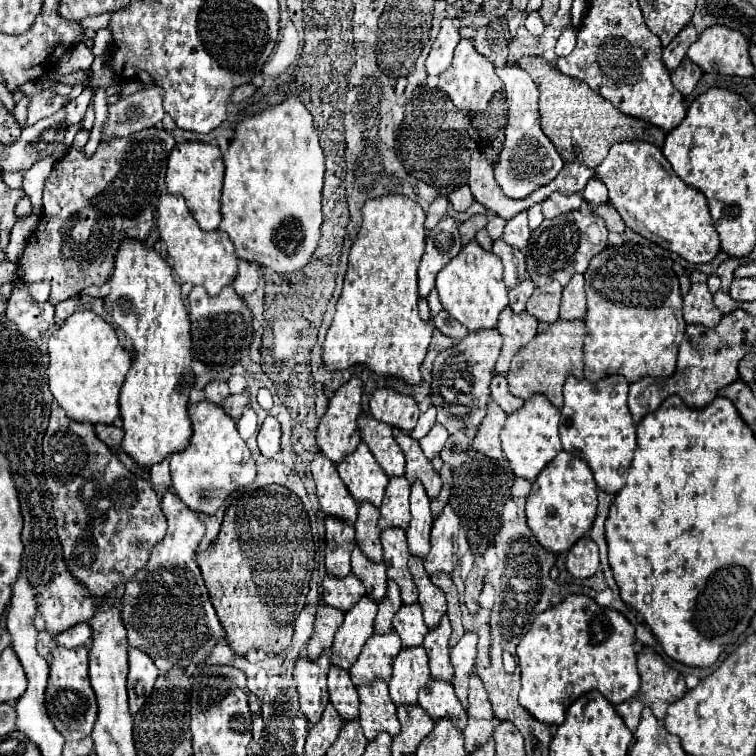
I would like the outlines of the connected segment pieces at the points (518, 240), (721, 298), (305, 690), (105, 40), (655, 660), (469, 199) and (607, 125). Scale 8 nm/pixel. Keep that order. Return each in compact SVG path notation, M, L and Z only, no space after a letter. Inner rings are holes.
M525 211L507 221L507 227L505 227L505 233L503 233L503 241L507 245L523 249L527 245L529 237L531 237L531 229L527 225L527 213Z
M723 291L715 293L715 295L713 295L713 299L715 299L717 309L719 309L723 315L727 313L727 307L743 307L743 305L741 305L741 301L735 301L729 293L723 293Z
M331 651L323 653L317 661L309 661L299 657L295 663L295 685L299 691L301 713L307 717L309 725L315 725L323 715L325 705L329 703L327 697L327 673L331 667Z
M99 29L97 35L93 37L93 45L91 45L93 55L103 55L105 51L109 51L109 47L111 47L111 33L109 33L109 29Z
M643 647L643 651L637 655L637 667L639 667L639 673L641 673L641 687L639 687L639 693L637 693L635 697L627 699L625 703L621 703L621 705L615 707L617 713L623 717L627 729L631 729L631 731L637 729L639 713L641 713L645 707L649 707L649 709L653 711L653 715L661 721L661 719L665 719L667 707L669 707L671 703L679 701L679 699L685 695L685 691L687 691L683 675L677 673L675 669L671 669L651 647Z
M463 185L463 187L455 189L455 191L449 195L449 201L451 201L451 207L453 207L457 213L461 213L461 211L467 211L469 205L471 205L475 199L473 199L473 195L471 195L471 191L469 191L469 185Z
M523 57L519 61L519 67L531 75L541 91L539 113L543 121L543 133L547 133L551 141L555 141L555 147L559 149L563 161L597 167L607 157L607 151L613 143L647 141L657 147L665 143L665 133L659 127L619 113L607 99L599 97L595 91L583 85L583 81L575 81L573 77L559 73L543 57Z

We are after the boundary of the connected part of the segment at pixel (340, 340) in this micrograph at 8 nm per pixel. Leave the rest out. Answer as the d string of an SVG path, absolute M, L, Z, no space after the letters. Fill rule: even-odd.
M385 195L367 201L363 207L363 223L349 253L349 269L343 283L343 293L337 301L337 313L323 343L323 365L329 371L365 365L383 377L399 377L413 385L421 381L421 363L425 359L433 323L421 321L417 313L417 267L425 249L425 213L413 199L405 195Z

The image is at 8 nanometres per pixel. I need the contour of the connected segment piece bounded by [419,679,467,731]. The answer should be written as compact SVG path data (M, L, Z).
M431 679L429 685L419 691L419 705L433 721L451 719L459 731L463 731L467 725L467 713L455 697L451 683Z

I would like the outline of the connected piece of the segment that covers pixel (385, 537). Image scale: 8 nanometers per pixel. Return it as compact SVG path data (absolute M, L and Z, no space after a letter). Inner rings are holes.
M385 529L381 533L381 545L383 545L383 553L385 553L387 577L399 585L401 601L405 605L417 603L415 583L411 581L411 573L407 567L409 549L407 549L405 531L403 529Z

